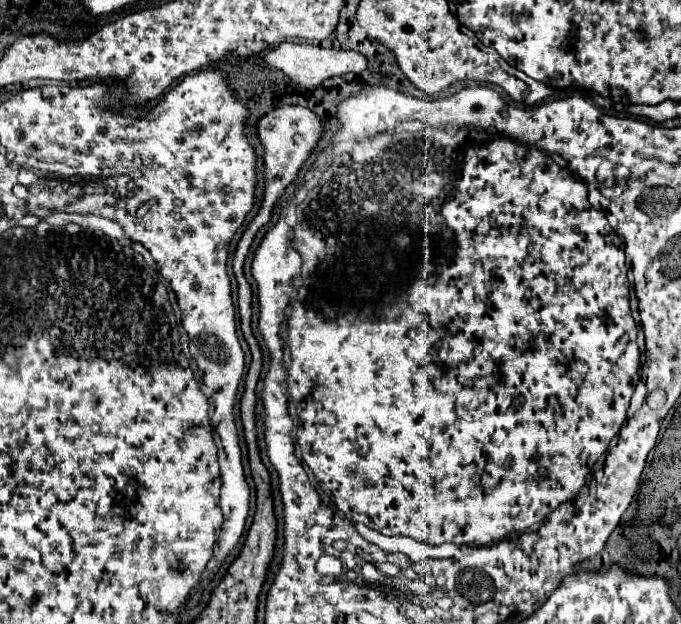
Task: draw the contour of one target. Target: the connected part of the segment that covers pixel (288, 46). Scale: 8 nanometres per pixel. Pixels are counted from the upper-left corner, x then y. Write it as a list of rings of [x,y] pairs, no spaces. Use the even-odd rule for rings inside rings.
[[[282,43],[280,47],[272,49],[266,59],[264,65],[270,69],[278,69],[282,71],[286,77],[290,77],[294,83],[312,89],[318,87],[322,81],[336,77],[336,75],[344,75],[344,73],[360,73],[368,67],[368,59],[358,53],[358,51],[348,51],[348,49],[324,49],[318,45],[308,45],[308,43]]]

